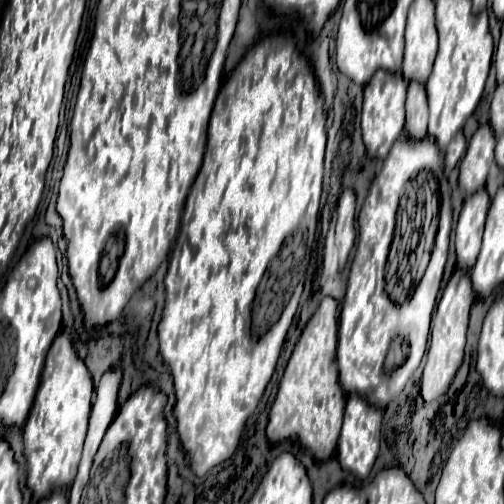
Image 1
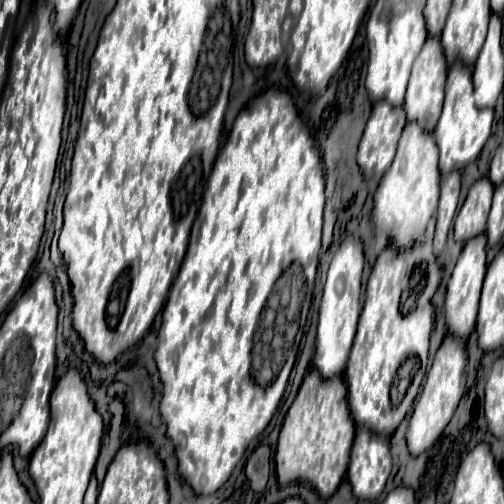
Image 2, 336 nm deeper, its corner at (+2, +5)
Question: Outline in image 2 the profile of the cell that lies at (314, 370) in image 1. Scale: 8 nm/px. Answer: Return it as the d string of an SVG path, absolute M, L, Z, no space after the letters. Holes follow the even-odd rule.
M310 368L302 380L302 386L286 412L278 448L276 448L276 474L278 482L286 486L288 482L306 480L322 498L330 498L342 476L348 468L350 448L354 440L356 424L350 416L348 400L346 400L346 384L342 378L334 376L334 380L322 380L314 368Z

